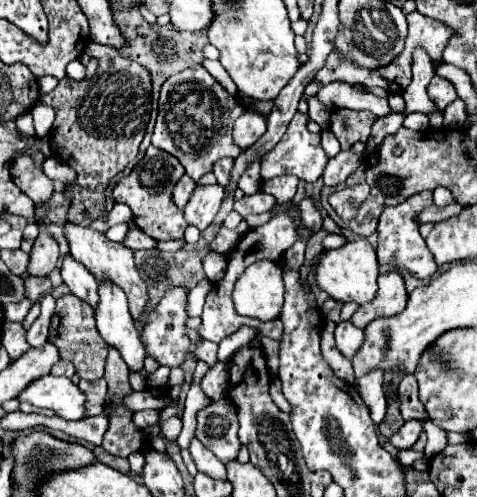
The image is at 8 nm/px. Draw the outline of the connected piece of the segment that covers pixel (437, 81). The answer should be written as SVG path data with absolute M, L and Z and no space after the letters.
M434 75L428 85L428 97L434 101L434 105L438 109L446 109L458 95L456 95L456 89L450 81L444 81L442 77Z

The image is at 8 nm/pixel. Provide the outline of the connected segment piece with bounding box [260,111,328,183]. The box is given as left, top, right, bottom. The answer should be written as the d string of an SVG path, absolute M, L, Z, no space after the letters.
M296 113L294 119L288 125L288 131L284 133L284 137L276 143L276 147L272 151L268 151L262 159L262 169L260 169L260 177L262 179L272 179L278 175L296 175L302 181L314 183L322 173L324 167L328 163L328 157L320 145L320 135L312 135L306 129L308 123L308 113Z

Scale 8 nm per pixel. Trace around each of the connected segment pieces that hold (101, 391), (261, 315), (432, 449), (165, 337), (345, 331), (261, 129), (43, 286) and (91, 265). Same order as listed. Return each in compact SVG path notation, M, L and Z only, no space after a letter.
M98 379L98 381L80 381L78 383L80 391L86 395L86 415L84 417L94 417L94 415L100 415L104 411L102 407L102 401L106 397L106 381L104 379Z
M270 261L252 263L238 277L232 301L238 315L260 321L278 319L284 305L282 269Z
M432 421L422 423L422 427L424 427L426 435L428 435L428 443L426 443L424 455L426 455L428 459L432 459L436 453L440 453L440 451L446 449L446 445L448 445L448 437L446 437L446 435L448 435L448 433L446 433L444 429L440 429L438 425L434 425Z
M170 289L166 293L166 297L158 303L158 307L148 313L146 323L144 323L144 331L142 331L142 341L148 349L148 355L152 355L160 365L166 367L180 367L182 361L186 359L186 355L190 353L190 339L186 337L186 291L184 289Z
M342 321L336 327L336 345L346 359L352 359L360 351L362 343L364 343L364 329L358 329L348 321L346 323Z
M244 111L234 123L234 139L240 149L252 147L266 133L266 119L254 111Z
M28 277L26 285L28 285L28 299L30 301L38 301L38 297L42 293L46 293L52 283L50 283L48 277Z
M66 223L64 225L64 233L66 233L66 239L70 243L72 257L78 263L82 263L96 277L96 281L108 279L114 285L118 285L128 297L132 317L140 319L140 315L144 313L146 303L148 303L148 291L146 291L146 283L142 281L142 277L138 275L138 269L134 265L134 253L128 247L124 247L122 243L114 243L114 241L106 239L104 233L98 233L98 231L90 229L90 227L80 227L80 225Z

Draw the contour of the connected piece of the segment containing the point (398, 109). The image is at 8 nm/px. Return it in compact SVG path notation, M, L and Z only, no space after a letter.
M390 93L388 103L390 103L390 113L404 113L406 111L406 103L404 103L402 93Z

